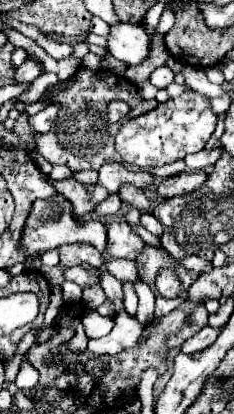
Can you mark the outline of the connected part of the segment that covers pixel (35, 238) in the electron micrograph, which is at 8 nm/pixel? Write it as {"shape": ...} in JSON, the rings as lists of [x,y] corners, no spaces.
{"shape":[[[58,194],[56,198],[48,200],[36,200],[32,206],[32,214],[28,216],[28,222],[24,226],[24,250],[28,250],[28,258],[24,262],[26,268],[40,270],[40,258],[36,258],[36,252],[46,252],[50,248],[58,248],[62,244],[72,244],[72,242],[86,242],[92,244],[104,254],[108,250],[108,236],[106,236],[106,224],[102,222],[78,222],[74,216],[68,212],[68,200]]]}

